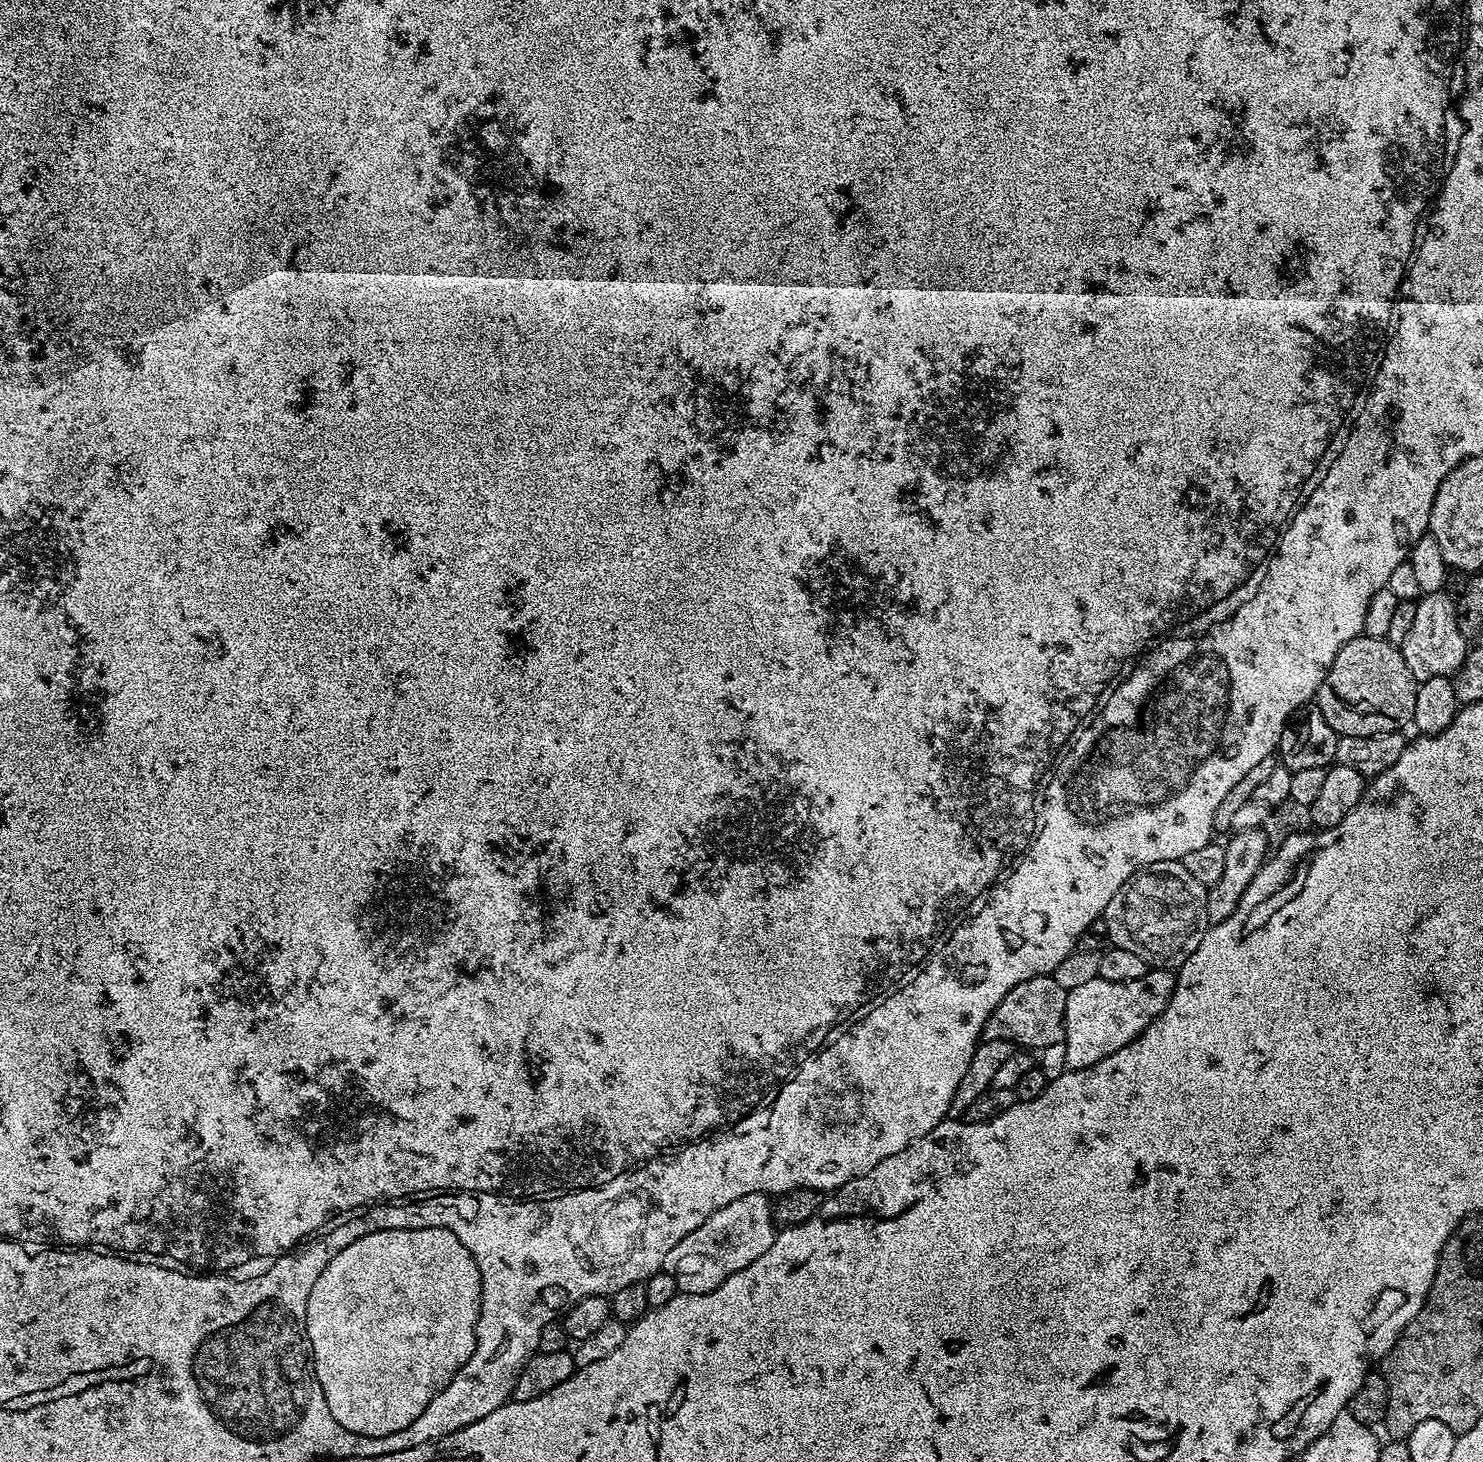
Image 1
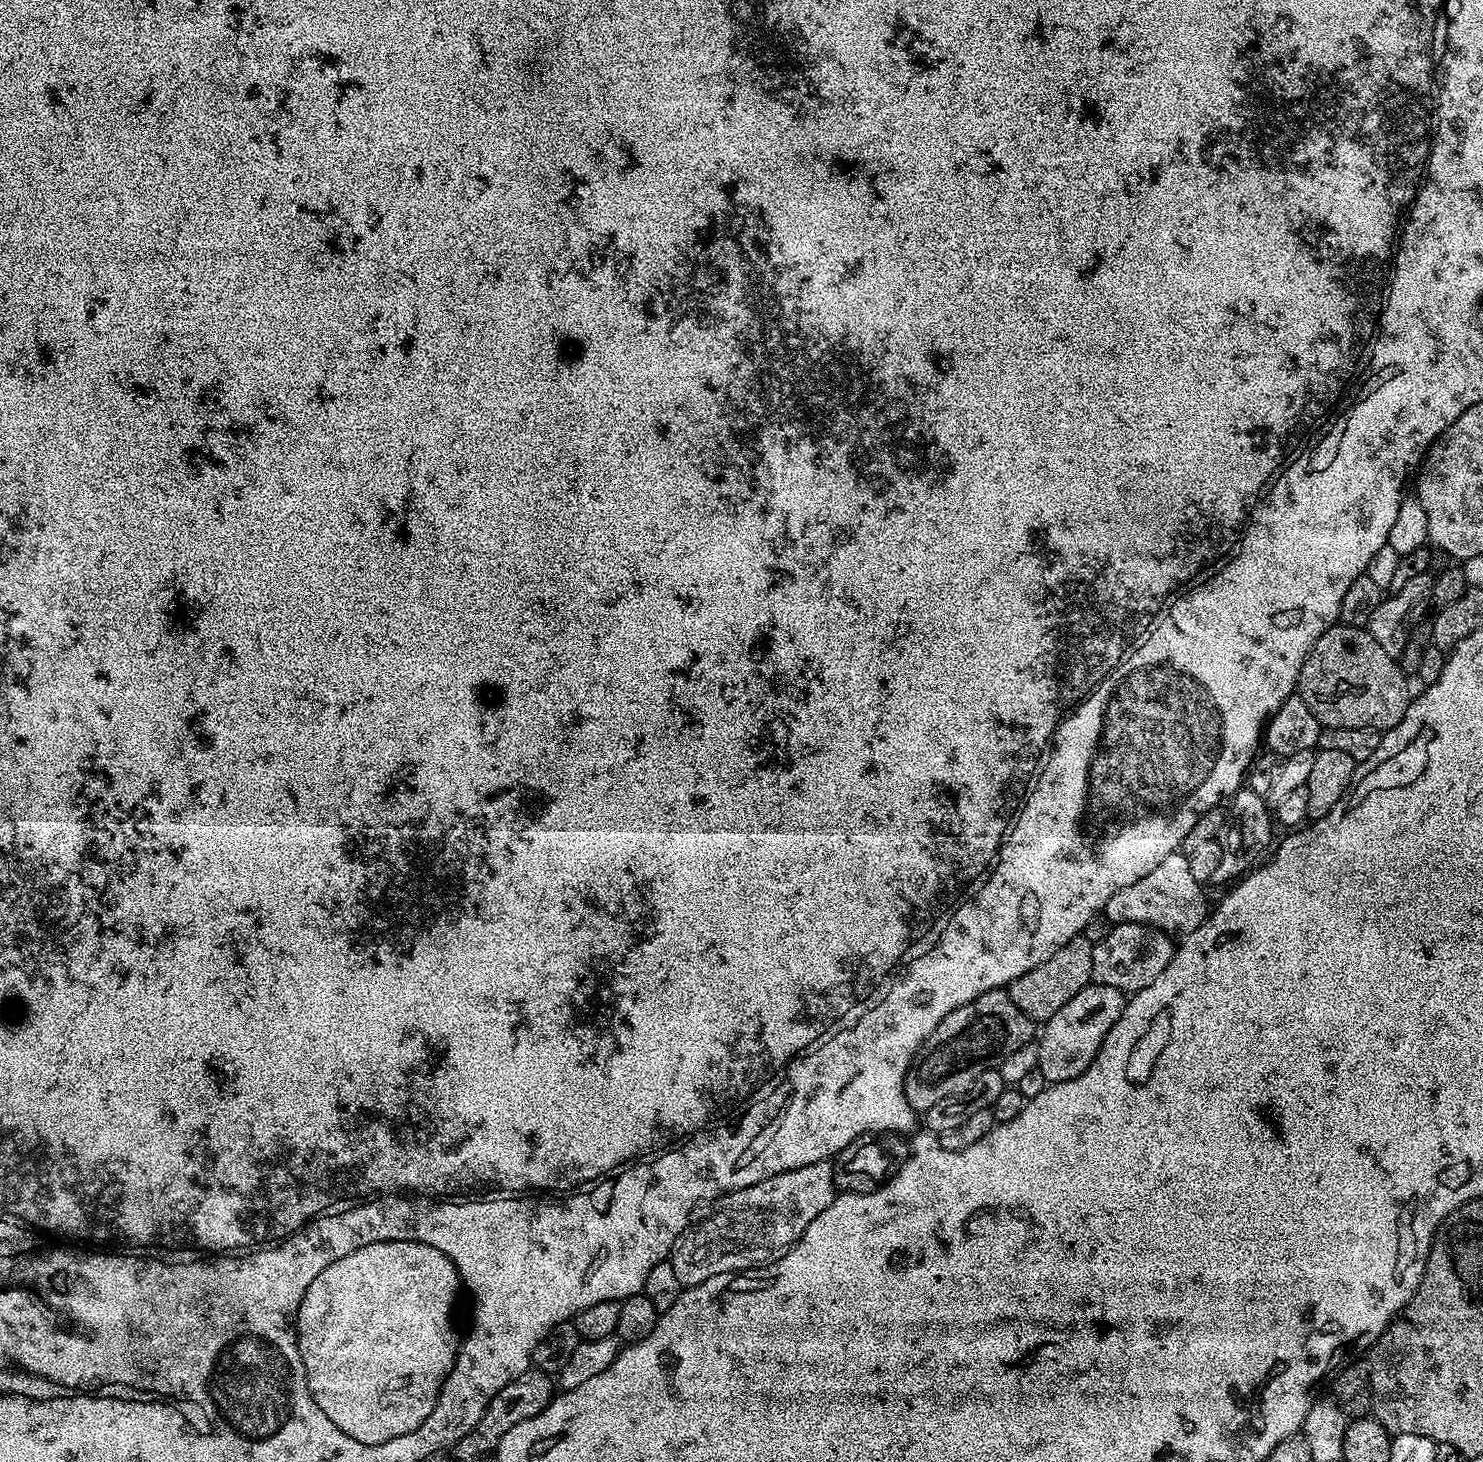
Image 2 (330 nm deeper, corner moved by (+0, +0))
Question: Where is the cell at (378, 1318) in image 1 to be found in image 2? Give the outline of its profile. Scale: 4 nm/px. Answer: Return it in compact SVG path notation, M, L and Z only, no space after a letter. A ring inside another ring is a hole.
M374 1242L326 1266L326 1270L322 1270L322 1274L318 1274L314 1282L310 1282L310 1290L306 1290L296 1315L296 1345L302 1358L302 1366L306 1370L308 1389L314 1402L318 1402L318 1410L322 1410L322 1414L326 1414L326 1418L330 1418L330 1422L334 1422L334 1426L342 1430L342 1434L350 1434L350 1438L366 1442L370 1446L378 1446L382 1442L390 1442L390 1438L398 1438L402 1434L418 1430L418 1426L422 1426L422 1422L430 1418L430 1410L434 1410L440 1397L440 1388L456 1365L458 1336L456 1340L452 1315L456 1312L456 1299L459 1298L460 1292L462 1296L460 1275L454 1262L446 1258L442 1250L422 1242Z

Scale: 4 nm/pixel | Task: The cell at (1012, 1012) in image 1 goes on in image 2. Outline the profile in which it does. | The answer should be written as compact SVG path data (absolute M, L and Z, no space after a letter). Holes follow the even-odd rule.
M995 988L966 1002L966 1006L958 1006L958 1010L946 1014L946 1018L938 1022L934 1034L930 1034L930 1038L926 1038L924 1045L916 1051L916 1057L912 1059L912 1065L908 1067L908 1073L904 1079L906 1102L910 1102L915 1112L924 1114L935 1104L940 1104L951 1096L963 1097L968 1087L978 1078L978 1074L999 1069L1000 1063L1010 1058L1010 1054L1014 1054L1018 1046L1033 1043L1032 1028L1034 1028L1034 1021L1022 1010L1018 1010L1018 1006L1014 1006L1014 1002L1004 988Z

